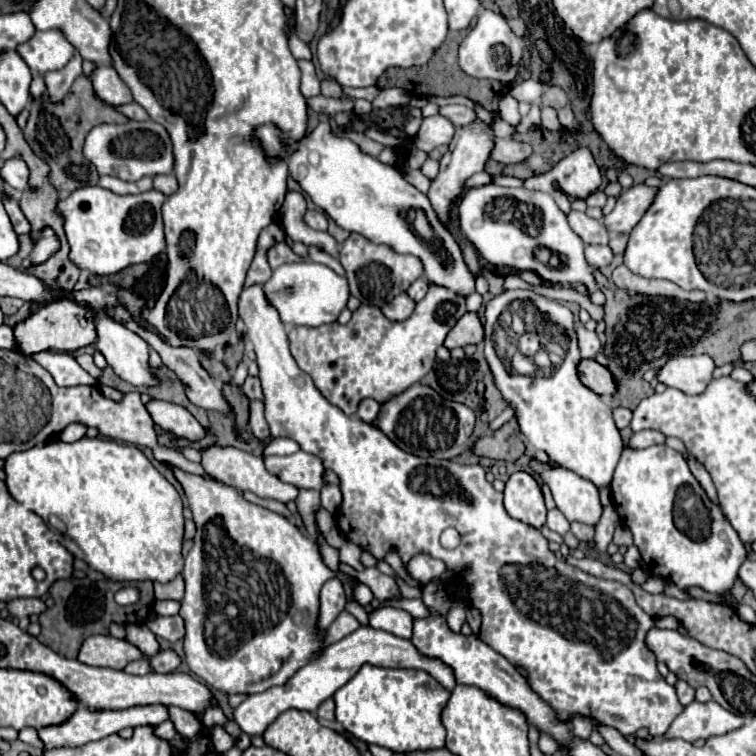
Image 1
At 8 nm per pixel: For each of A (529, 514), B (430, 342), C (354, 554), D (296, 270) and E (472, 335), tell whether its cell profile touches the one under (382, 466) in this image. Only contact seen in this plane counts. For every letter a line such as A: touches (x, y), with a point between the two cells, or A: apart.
A: touches (516, 518)
B: touches (312, 380)
C: touches (355, 544)
D: touches (273, 308)
E: apart

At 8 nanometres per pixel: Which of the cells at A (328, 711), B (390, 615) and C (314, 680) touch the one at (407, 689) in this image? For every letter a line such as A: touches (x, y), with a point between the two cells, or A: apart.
A: touches (335, 709)
B: apart
C: touches (394, 667)

